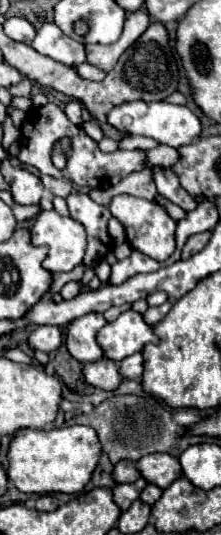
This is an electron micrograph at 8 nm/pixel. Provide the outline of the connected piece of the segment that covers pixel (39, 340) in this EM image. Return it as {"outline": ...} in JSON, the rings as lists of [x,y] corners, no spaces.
{"outline":[[[39,326],[31,336],[29,336],[29,346],[33,350],[43,350],[43,352],[55,352],[61,346],[61,330],[59,326]]]}

